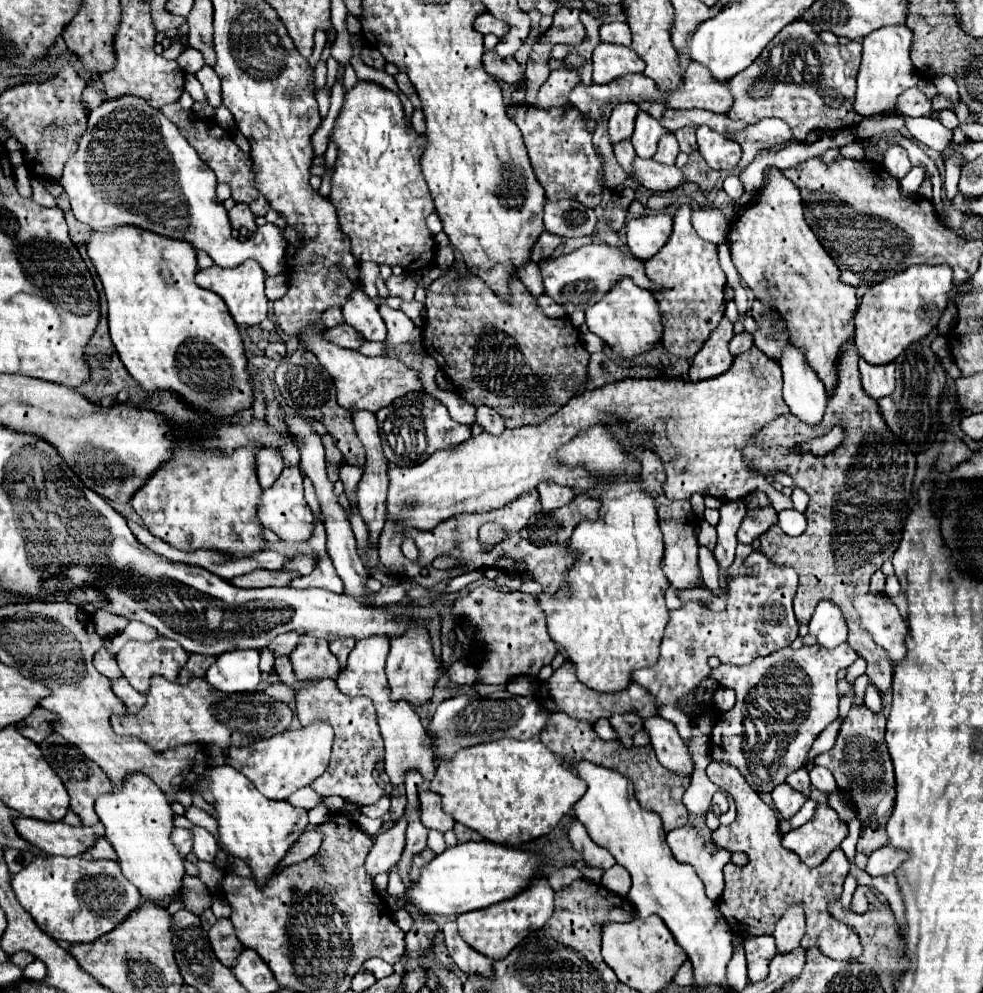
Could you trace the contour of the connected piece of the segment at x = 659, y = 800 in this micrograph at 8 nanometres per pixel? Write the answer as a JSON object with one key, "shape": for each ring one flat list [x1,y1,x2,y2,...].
{"shape":[[560,712,548,716,546,728,540,732,540,740,542,740,544,746,548,746,560,758,588,760,592,764,618,770,620,774,628,776,634,782,636,798,638,798,640,806,658,812,662,816,666,832,670,832,678,826,684,826,688,822,688,810,686,810,686,806,682,806,682,794,684,794,686,786,690,784,690,780,688,778,678,778,676,774,670,774,670,770,666,770,658,762,658,758,654,754,654,748,650,744,648,746,634,746,632,750,626,750,618,740,610,740,610,742,602,740,594,732,590,722,582,722,582,720,576,720,568,714,560,714]]}

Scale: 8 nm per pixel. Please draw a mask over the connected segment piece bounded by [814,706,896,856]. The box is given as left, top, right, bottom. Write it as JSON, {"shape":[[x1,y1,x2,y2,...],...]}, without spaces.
{"shape":[[852,706,848,718,844,720,836,744,830,752,816,756,814,764,828,768,836,784,852,800,856,816,862,820,862,832,858,840,858,852,870,856,874,850,886,846,886,822,894,810,896,802,896,784,894,784,894,766,884,742,886,718,882,712,872,712,866,706]]}

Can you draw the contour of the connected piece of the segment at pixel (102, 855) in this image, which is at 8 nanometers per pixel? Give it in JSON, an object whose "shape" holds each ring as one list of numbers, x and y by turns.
{"shape":[[98,838,98,844,88,850,88,854,84,854,82,858,96,858,96,860,116,860,116,852,114,848,110,846,110,842,106,838]]}

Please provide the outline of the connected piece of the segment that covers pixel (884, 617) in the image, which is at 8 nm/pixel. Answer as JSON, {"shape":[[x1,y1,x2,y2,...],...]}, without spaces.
{"shape":[[858,596,854,598,854,608,860,614,862,626,866,626,868,634,880,644,892,658,892,662,900,662,906,654,904,638,908,634,906,622,898,614,898,608,890,602,888,596]]}

